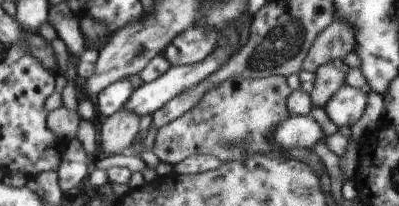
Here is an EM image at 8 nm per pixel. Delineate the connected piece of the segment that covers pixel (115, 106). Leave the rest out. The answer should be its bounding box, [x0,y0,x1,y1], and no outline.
[95,78,137,118]

